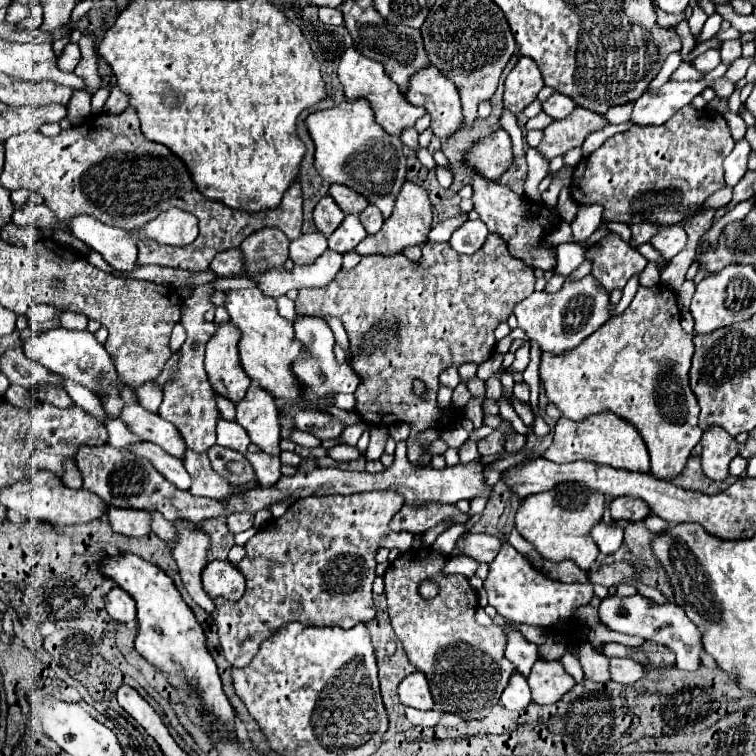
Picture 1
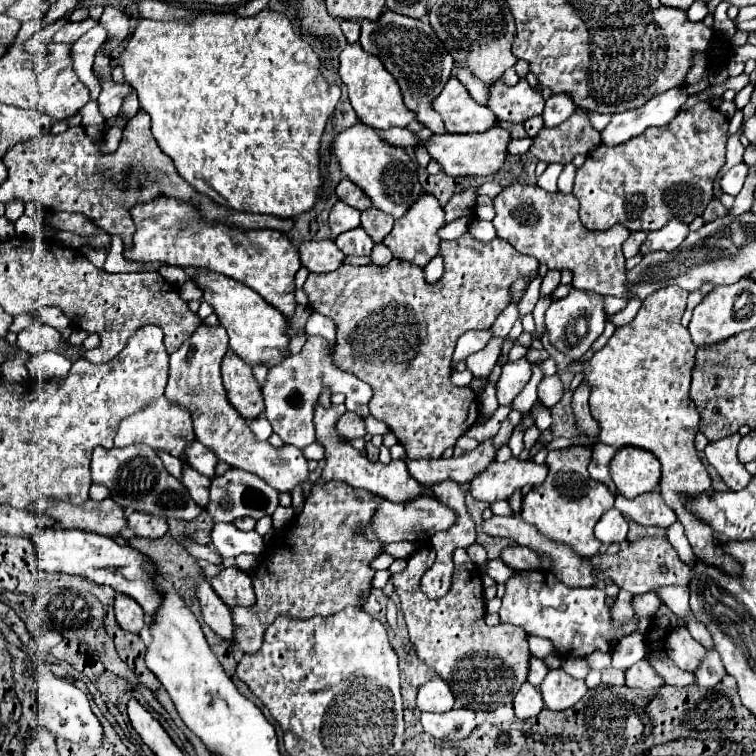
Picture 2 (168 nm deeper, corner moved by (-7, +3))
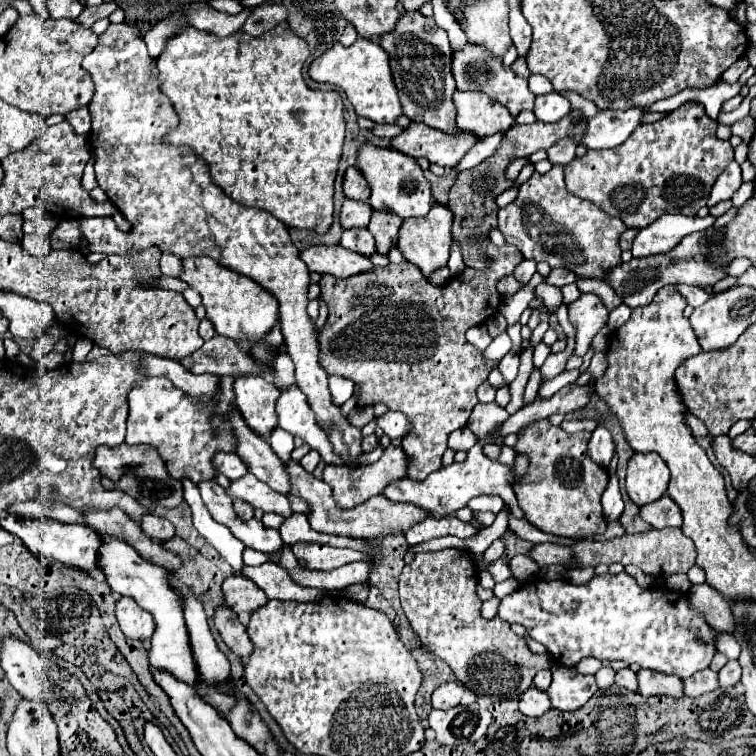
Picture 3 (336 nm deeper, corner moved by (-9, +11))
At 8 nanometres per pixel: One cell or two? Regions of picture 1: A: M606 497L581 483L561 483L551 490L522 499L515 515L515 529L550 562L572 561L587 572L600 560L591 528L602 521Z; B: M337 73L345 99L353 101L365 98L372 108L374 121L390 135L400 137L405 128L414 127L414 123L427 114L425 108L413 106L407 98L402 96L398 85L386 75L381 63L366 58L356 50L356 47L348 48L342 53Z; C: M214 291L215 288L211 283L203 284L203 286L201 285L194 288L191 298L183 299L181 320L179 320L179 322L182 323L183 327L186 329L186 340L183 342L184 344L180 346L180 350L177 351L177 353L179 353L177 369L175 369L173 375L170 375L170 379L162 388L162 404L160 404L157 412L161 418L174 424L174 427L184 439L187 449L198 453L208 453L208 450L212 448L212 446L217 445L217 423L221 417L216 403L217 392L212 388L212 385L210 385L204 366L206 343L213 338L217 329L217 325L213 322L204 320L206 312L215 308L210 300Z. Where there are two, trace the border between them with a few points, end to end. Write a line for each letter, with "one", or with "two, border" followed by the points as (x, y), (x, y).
A: one
B: one
C: one

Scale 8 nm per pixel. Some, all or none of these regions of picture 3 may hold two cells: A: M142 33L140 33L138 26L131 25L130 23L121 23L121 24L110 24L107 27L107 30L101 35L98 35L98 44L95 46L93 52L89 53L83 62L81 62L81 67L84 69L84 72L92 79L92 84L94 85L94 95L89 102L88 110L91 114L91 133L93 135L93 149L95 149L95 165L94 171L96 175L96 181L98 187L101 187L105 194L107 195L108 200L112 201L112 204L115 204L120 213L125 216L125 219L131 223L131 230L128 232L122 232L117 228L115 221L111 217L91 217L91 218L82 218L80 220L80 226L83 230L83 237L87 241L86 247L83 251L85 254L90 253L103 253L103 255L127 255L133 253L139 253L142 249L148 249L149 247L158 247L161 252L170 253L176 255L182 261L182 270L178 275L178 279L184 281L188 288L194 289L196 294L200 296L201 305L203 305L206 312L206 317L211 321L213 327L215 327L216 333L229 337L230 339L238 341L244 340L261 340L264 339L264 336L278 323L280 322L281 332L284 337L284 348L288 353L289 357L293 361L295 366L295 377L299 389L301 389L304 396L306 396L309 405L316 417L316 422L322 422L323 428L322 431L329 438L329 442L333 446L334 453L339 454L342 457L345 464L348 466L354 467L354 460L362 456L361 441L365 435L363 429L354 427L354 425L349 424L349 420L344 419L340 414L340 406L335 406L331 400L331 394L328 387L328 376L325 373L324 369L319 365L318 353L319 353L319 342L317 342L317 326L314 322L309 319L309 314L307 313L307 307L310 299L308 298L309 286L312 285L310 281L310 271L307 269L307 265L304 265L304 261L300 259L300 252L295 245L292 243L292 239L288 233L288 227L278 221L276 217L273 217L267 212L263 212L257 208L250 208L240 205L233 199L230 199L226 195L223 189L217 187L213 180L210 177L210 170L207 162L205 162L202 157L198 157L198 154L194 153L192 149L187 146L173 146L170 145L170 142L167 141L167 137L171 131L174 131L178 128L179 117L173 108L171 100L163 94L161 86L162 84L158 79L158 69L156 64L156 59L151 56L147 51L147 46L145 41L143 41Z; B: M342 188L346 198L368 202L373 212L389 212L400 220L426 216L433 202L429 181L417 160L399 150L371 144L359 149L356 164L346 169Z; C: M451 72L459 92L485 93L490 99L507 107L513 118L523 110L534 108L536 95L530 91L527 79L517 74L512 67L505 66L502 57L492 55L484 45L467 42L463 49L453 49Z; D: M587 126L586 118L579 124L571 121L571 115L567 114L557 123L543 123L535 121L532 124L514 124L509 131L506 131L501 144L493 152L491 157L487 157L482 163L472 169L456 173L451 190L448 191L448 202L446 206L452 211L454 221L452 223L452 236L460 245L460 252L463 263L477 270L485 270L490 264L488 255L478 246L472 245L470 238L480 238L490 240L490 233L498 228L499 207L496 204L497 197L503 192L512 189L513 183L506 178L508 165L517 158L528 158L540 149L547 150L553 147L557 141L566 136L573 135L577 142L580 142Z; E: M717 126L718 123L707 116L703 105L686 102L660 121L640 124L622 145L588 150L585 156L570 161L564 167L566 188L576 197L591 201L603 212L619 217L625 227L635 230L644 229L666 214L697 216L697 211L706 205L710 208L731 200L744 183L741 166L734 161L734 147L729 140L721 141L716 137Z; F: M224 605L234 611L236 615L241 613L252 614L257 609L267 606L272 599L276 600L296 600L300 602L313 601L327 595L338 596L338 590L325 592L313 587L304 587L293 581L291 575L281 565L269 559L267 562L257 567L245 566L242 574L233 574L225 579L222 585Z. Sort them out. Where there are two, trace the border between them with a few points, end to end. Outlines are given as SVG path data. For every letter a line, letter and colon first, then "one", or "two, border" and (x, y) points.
A: two, border (181, 259), (194, 255), (212, 256), (219, 263), (249, 276), (274, 295), (278, 319)
B: two, border (355, 164), (364, 176), (370, 190), (368, 201)
C: one
D: one
E: two, border (733, 159), (716, 177), (710, 188), (706, 201), (707, 204)
F: two, border (242, 573), (250, 578), (270, 599)

